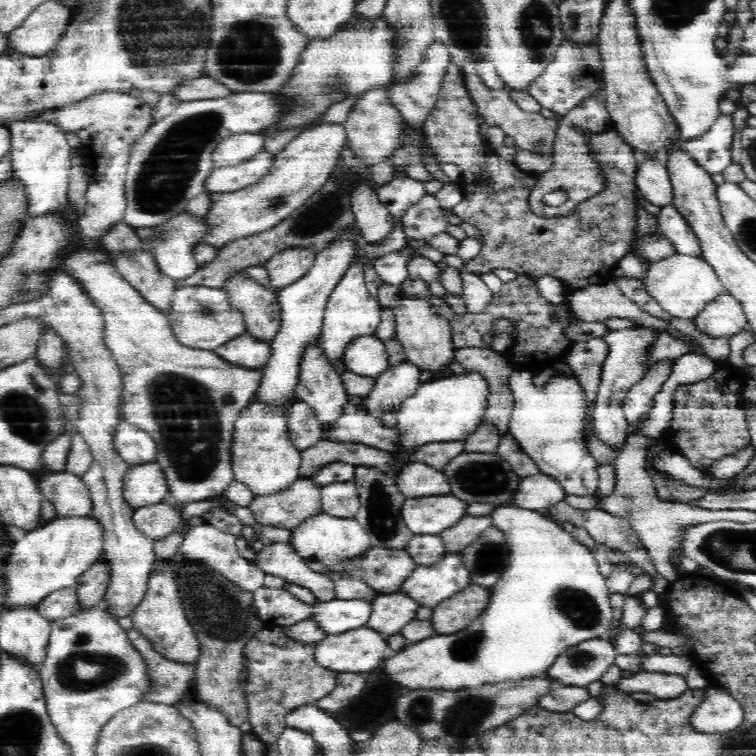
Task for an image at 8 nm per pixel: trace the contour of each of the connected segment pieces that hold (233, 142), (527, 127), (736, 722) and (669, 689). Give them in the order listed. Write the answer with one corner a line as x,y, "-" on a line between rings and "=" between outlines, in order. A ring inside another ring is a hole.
240,133
223,138
212,153
215,168
237,166
264,150
262,133
=
466,62
460,72
464,83
466,83
467,96
470,96
470,100
474,101
475,108
478,109
479,114
482,114
486,124
491,127
500,127
505,136
512,136
515,146
522,150
545,154
545,156
553,155
556,130
558,130
558,124
560,124
558,119
547,119
538,112
524,112
521,108
518,108
504,89
492,90
481,81
477,67
473,62
=
720,688
706,690
706,698
690,716
690,726
698,733
734,731
744,721
744,709
728,692
=
643,671
630,678
622,678
616,683
617,688
626,694
643,692
654,695
658,700
677,698
689,690
685,676

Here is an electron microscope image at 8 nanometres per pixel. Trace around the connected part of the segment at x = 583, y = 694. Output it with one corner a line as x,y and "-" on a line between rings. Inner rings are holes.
555,682
551,692
538,700
538,707
546,711
564,713
573,711
577,704
589,700
591,697
586,687
565,686

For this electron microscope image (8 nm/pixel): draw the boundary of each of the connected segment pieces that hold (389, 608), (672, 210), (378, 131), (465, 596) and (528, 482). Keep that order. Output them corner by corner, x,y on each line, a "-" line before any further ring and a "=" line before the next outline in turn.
402,592
378,594
371,603
372,614
370,614
365,626
385,636
400,633
410,621
416,619
416,612
421,606
420,603
417,603
=
673,205
661,207
656,218
659,234
668,238
677,254
701,256
702,250
698,237
=
387,87
370,89
369,92
356,96
343,127
347,132
347,142
351,152
360,162
370,166
389,160
394,150
398,150
399,144
402,143
401,131
404,124
402,115
394,108
388,97
=
468,585
433,608
431,623
436,634
452,634
465,629
488,606
491,589
=
540,472
523,477
518,492
512,498
512,504
526,510
540,511
564,500
566,494
554,477

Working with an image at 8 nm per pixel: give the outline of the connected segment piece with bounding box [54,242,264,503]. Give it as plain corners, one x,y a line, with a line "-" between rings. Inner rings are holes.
86,242
86,244
78,247
78,250
64,254
64,256
55,263
54,269
57,272
62,271
62,273
66,273
70,275
72,279
78,281
78,284
86,289
86,293
90,295
91,301
103,314
105,321
105,343
118,365
123,382
122,396
120,398
121,414
124,414
123,420
145,430
154,439
154,442
157,445
156,462
162,467
162,470
165,471
165,477
169,485
169,499
175,502
191,503
194,501
204,501
205,499
214,498
223,490
226,490
226,488
228,488
228,486
235,480
231,465
231,442
232,438
234,438
234,422
238,420
239,411
242,410
244,406
247,406
247,404
256,396
256,389
260,386
261,378
264,376
264,366
255,367
254,370
249,367
236,366
233,362
226,362
224,358
220,358
212,349
200,350
198,348
180,344
175,337
174,331
171,329
167,316
164,315
162,311
158,311
158,308
146,302
146,298
142,298
142,295
129,282
126,282
126,279
122,278
121,274
118,274
116,264
112,260
112,256
100,250
96,245

